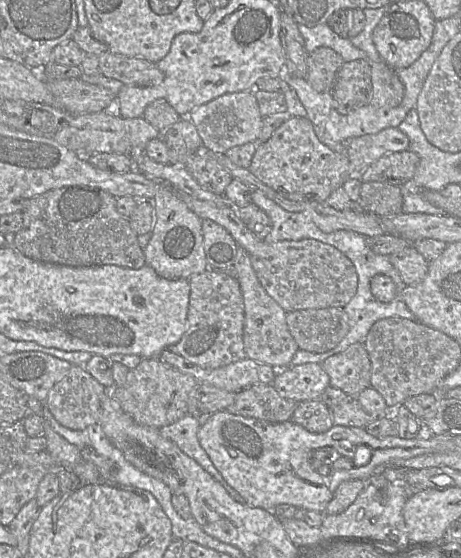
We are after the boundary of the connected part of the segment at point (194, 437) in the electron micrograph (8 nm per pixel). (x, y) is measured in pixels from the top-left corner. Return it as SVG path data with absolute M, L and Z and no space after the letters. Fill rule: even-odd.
M187 414L175 423L161 427L159 432L162 437L175 443L183 453L194 459L224 487L236 502L246 504L245 499L224 480L205 450L201 447L198 440L198 431L203 420Z

